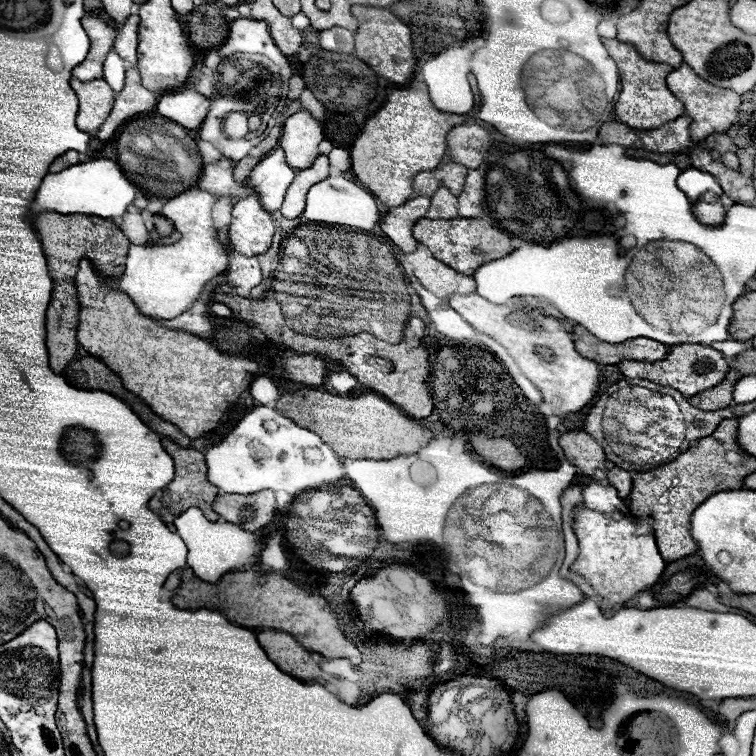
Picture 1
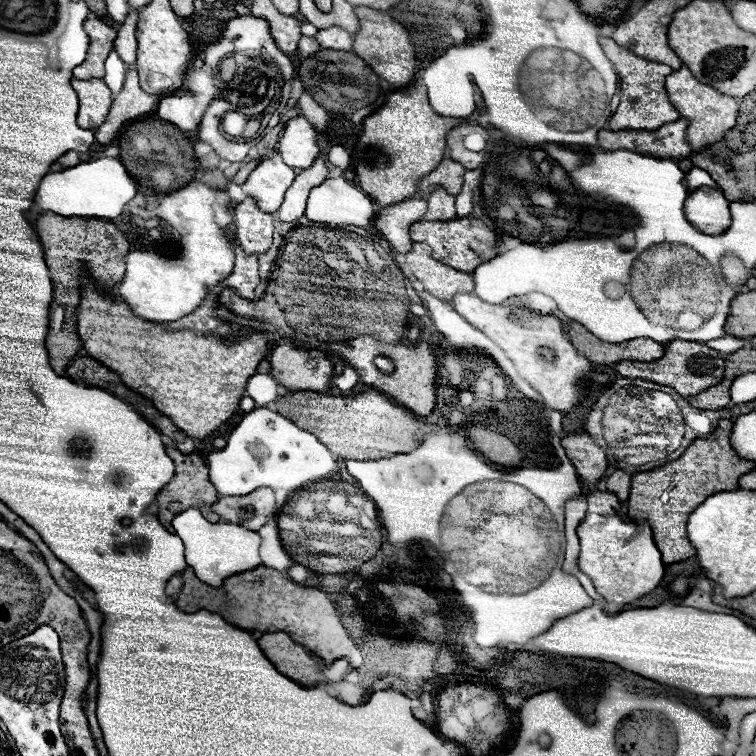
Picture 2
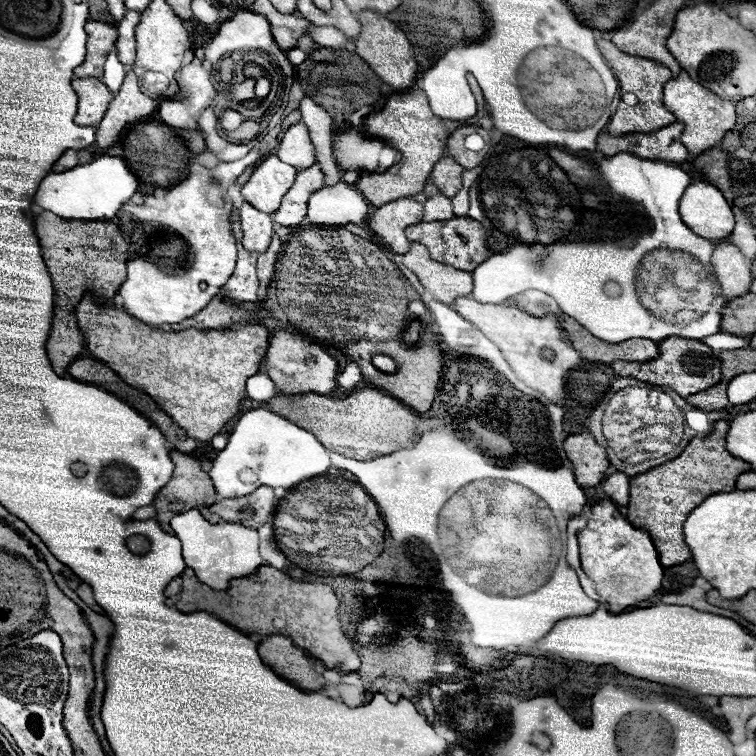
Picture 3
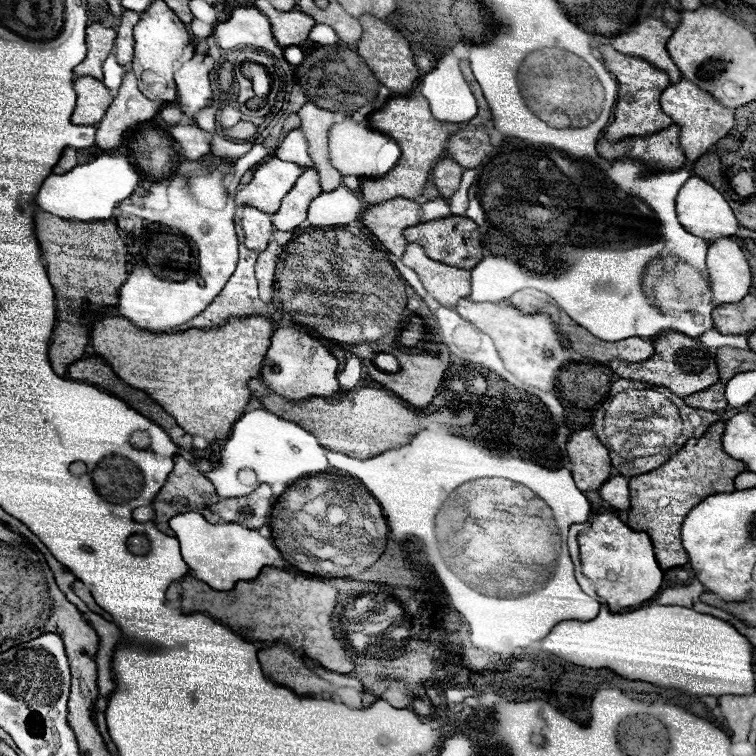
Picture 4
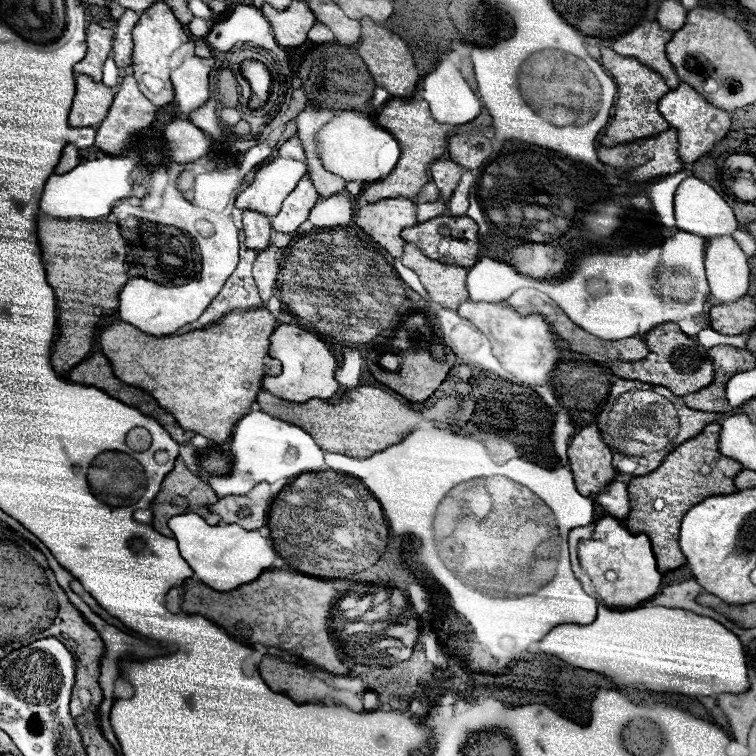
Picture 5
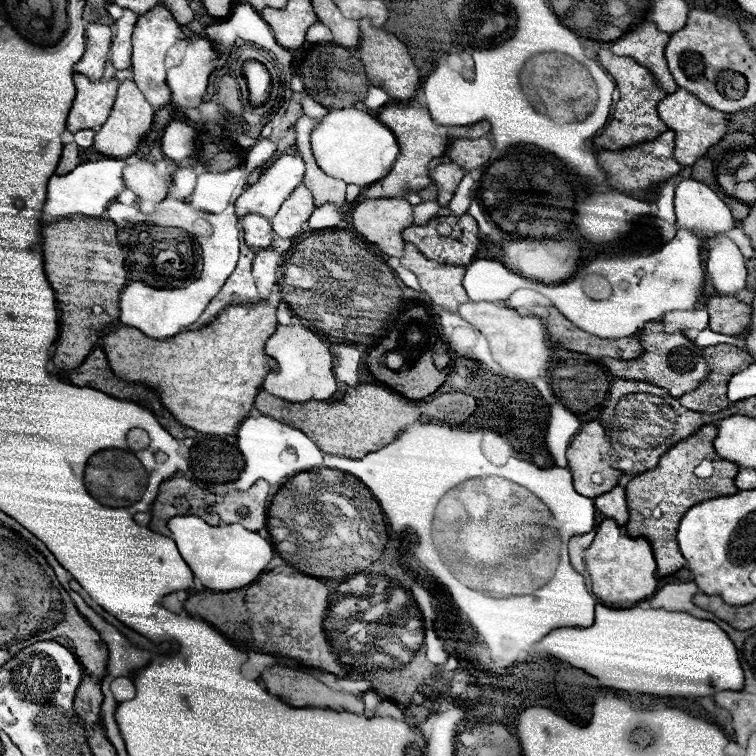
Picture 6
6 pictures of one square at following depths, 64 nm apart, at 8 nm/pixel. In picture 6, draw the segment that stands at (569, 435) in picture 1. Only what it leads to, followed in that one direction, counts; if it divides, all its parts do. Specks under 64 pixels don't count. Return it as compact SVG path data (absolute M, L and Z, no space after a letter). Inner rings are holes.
M588 422L588 424L584 424L582 430L572 438L572 442L568 446L568 452L566 452L566 458L568 458L568 466L572 470L572 476L574 476L574 488L580 494L596 498L600 494L610 492L616 486L616 482L620 480L622 472L616 470L616 468L612 468L608 452L610 452L610 442L608 442L608 436L606 436L606 432L604 432L604 428L602 428L600 422ZM592 474L600 474L604 478L604 484L594 484L592 478L588 478Z

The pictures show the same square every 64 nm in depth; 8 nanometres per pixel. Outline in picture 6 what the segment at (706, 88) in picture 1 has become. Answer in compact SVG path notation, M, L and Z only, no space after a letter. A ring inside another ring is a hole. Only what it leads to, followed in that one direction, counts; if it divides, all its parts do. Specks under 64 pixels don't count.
M678 88L674 94L668 94L664 100L660 100L658 114L660 114L660 118L664 118L666 126L676 132L674 158L684 166L692 166L692 162L702 158L710 146L714 146L722 140L722 136L726 134L726 128L728 128L728 120L722 112L718 112L710 106L704 106L704 102L700 102L692 92L684 90L684 88Z

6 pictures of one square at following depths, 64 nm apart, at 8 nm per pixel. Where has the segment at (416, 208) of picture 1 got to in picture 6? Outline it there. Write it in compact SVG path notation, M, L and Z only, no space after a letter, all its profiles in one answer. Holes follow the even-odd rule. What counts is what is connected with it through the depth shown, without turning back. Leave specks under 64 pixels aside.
M378 198L364 200L352 212L354 228L374 242L388 256L400 258L404 240L402 230L414 224L412 204L404 198Z

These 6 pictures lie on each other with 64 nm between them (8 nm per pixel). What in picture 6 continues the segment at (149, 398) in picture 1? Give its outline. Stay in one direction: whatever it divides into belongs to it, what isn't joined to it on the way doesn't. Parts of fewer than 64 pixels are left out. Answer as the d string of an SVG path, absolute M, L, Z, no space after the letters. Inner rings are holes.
M262 300L260 306L232 306L224 310L216 322L210 322L202 330L180 332L166 340L154 340L132 326L120 326L118 330L104 336L104 352L114 374L120 380L152 386L158 392L160 402L180 424L208 436L226 438L236 436L240 418L248 416L256 394L262 390L262 380L268 374L268 356L264 352L264 346L266 340L276 332L276 326L276 308Z

